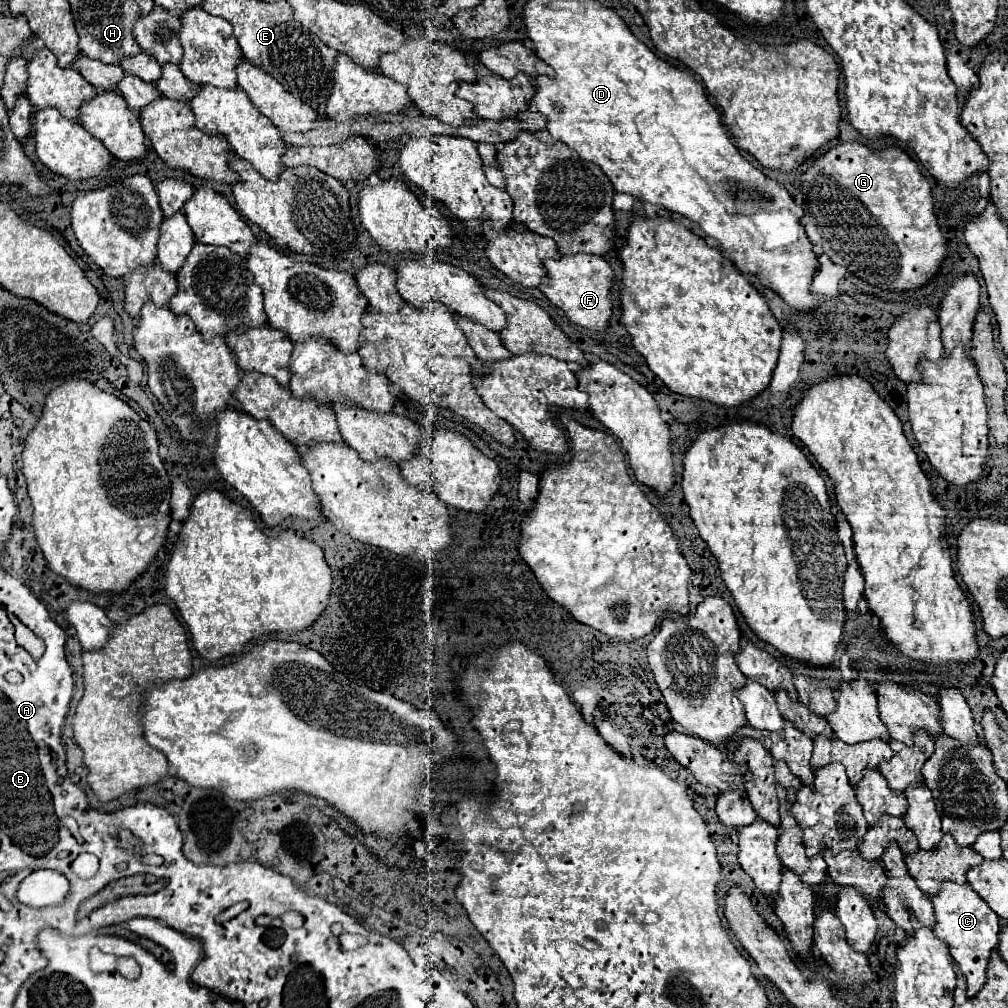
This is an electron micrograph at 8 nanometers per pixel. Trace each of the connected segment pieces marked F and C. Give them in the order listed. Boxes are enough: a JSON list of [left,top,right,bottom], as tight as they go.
[[540,255,614,331],[930,881,998,993]]

